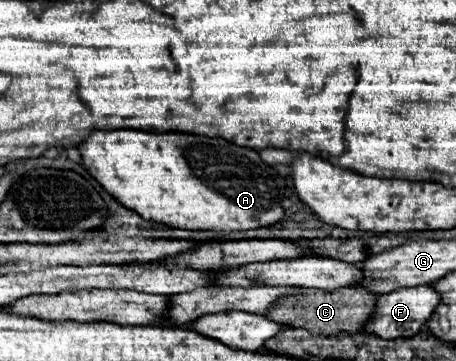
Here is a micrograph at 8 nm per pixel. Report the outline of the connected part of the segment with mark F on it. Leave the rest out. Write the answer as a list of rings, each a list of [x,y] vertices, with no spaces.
[[[431,286],[393,290],[393,292],[381,296],[381,300],[377,302],[377,316],[373,316],[373,322],[365,324],[365,332],[377,334],[387,340],[415,336],[419,332],[419,328],[429,320],[429,316],[437,308],[437,304],[439,304],[439,294]]]

